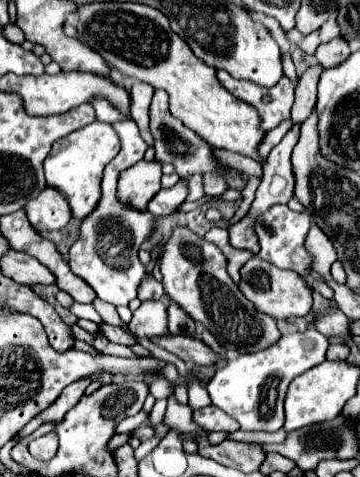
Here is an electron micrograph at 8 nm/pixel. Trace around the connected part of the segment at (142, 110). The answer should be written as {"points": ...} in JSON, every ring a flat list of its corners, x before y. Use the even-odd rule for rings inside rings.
{"points":[[135,82,131,88,131,116,137,122,143,140,153,146,151,130,149,130,149,102,153,96,153,88,145,82]]}

